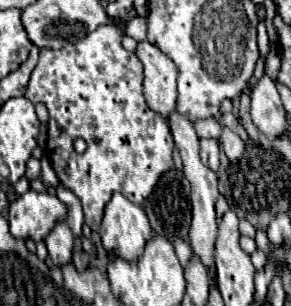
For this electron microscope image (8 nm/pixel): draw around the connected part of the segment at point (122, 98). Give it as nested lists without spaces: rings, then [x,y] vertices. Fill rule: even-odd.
[[[103,24],[87,38],[77,44],[67,44],[61,50],[43,48],[39,52],[39,62],[31,74],[25,96],[35,102],[45,102],[49,110],[49,138],[47,138],[47,156],[51,160],[53,170],[57,172],[59,182],[71,190],[83,204],[85,222],[91,230],[97,230],[103,218],[103,208],[113,192],[123,192],[135,204],[143,204],[143,200],[151,194],[153,186],[161,178],[163,172],[173,168],[173,136],[169,124],[149,110],[143,98],[143,64],[135,56],[135,52],[127,52],[121,46],[121,30],[113,24]],[[83,138],[87,142],[87,150],[77,154],[73,150],[73,140]]]

